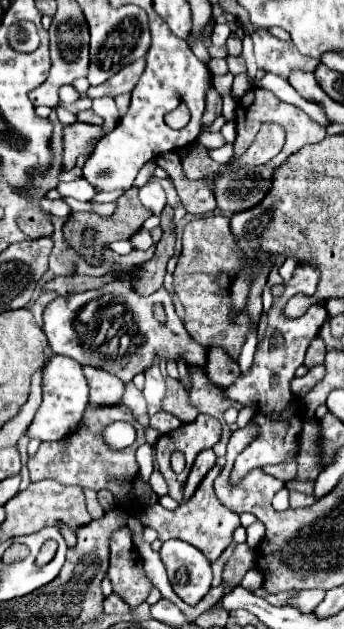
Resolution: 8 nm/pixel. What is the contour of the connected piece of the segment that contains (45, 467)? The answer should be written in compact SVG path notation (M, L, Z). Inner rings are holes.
M118 405L118 407L86 407L84 419L82 419L82 427L78 431L74 431L68 439L60 441L50 441L50 443L42 443L40 449L36 451L36 455L32 455L28 459L28 469L30 469L30 479L32 481L40 481L40 479L54 479L62 485L80 485L86 489L108 489L112 491L116 505L122 507L128 503L128 493L130 489L126 489L126 485L122 485L124 481L132 481L138 475L138 463L136 463L136 449L144 443L144 427L134 419L134 415L130 413L128 407ZM114 421L128 421L134 425L136 429L136 441L132 447L124 449L124 451L112 451L104 445L102 441L102 429Z

